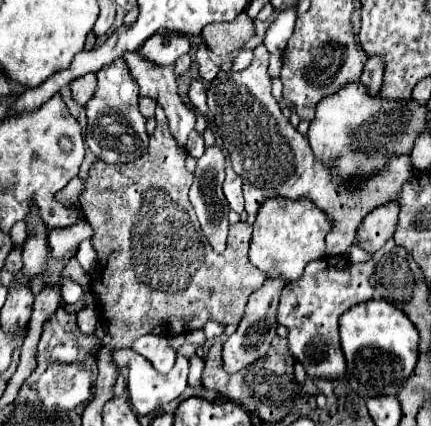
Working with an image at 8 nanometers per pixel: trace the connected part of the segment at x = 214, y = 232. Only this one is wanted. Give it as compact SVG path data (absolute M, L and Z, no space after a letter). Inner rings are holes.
M212 146L204 152L204 156L198 160L196 172L194 172L194 184L190 188L190 202L196 210L196 216L202 224L202 232L206 234L208 242L216 252L224 252L226 248L226 236L228 236L228 212L230 206L222 194L222 182L224 182L224 154L218 146Z

